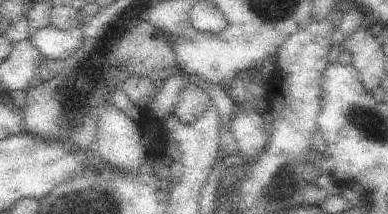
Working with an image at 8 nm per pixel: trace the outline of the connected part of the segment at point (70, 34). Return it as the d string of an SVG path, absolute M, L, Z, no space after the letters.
M83 24L67 32L47 26L35 32L35 36L31 36L29 40L33 42L35 50L43 54L45 60L65 60L65 58L71 58L83 46L83 36L85 36Z

